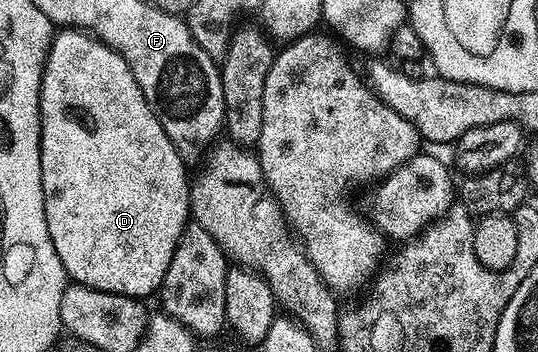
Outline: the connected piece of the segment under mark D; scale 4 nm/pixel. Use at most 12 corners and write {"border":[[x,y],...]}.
{"border":[[72,26],[41,75],[66,277],[146,298],[190,223],[131,66]]}

